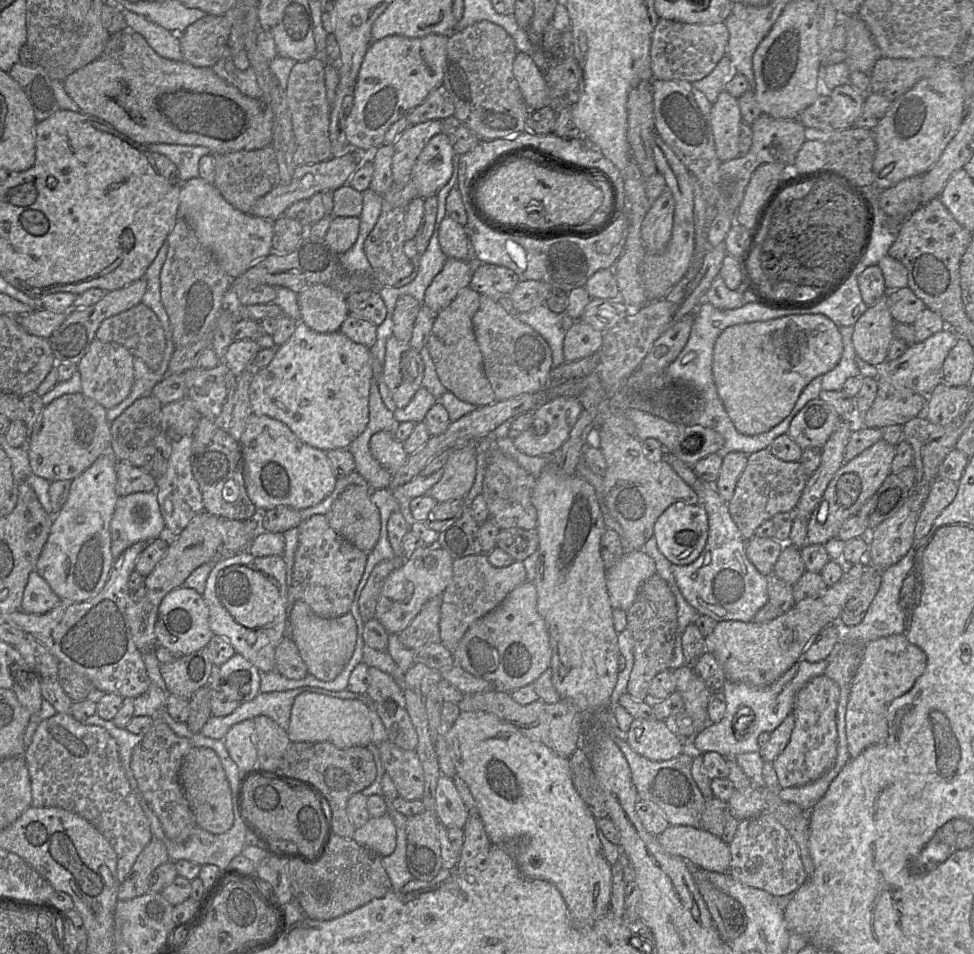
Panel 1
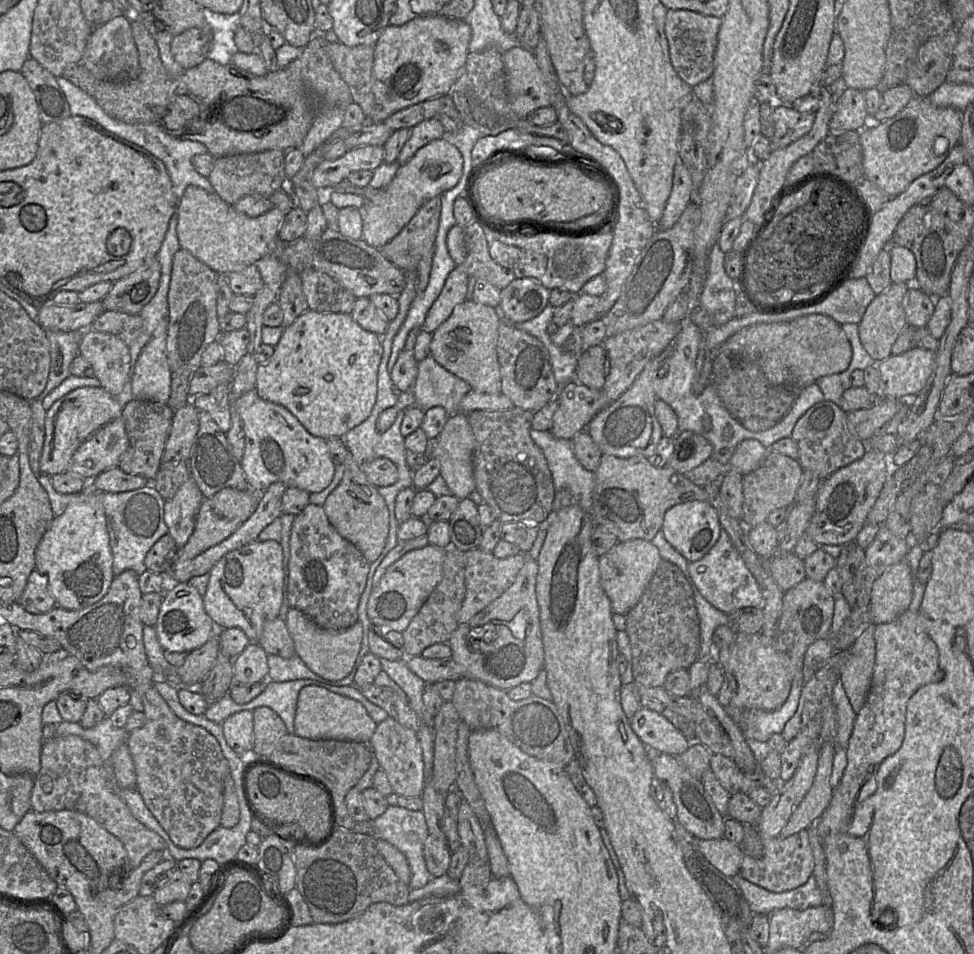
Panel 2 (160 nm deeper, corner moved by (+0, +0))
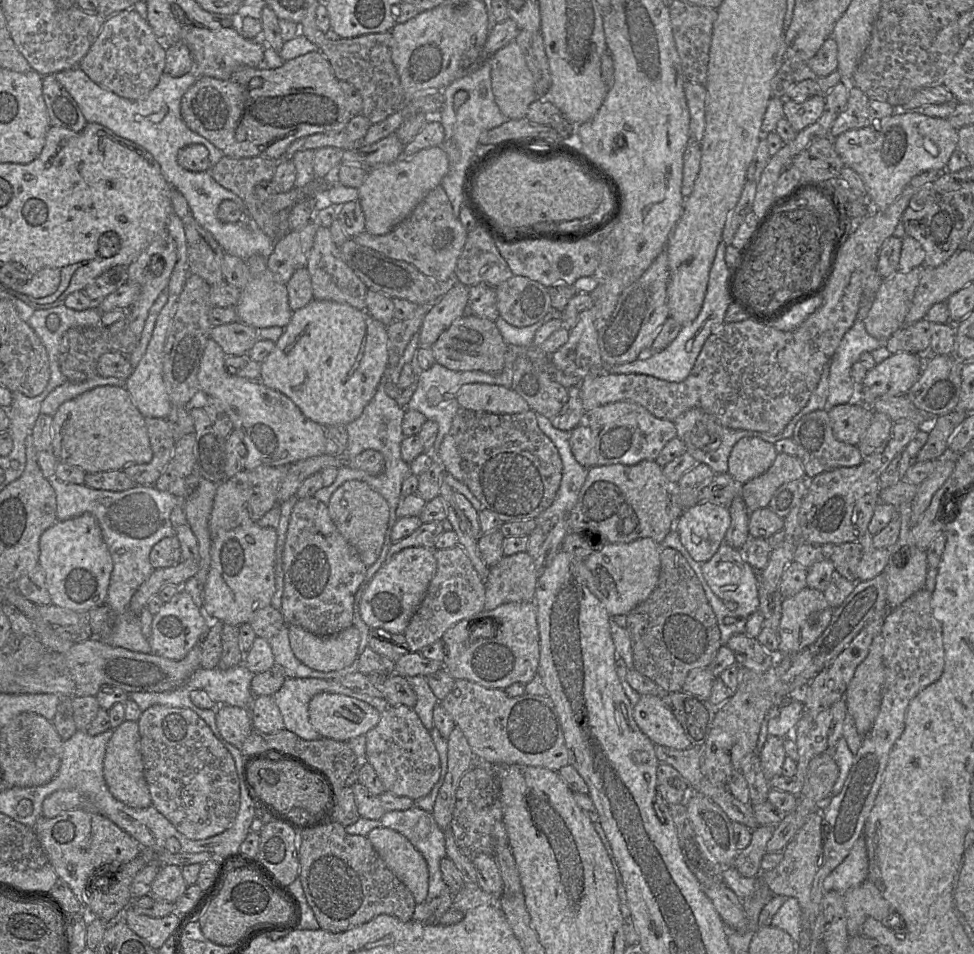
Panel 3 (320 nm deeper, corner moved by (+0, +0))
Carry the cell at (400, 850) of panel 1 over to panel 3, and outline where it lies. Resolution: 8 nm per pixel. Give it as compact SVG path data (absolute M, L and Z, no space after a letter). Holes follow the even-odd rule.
M413 806L405 811L385 812L380 823L382 827L390 828L405 836L424 857L429 873L427 901L431 901L450 890L444 882L440 870L440 861L446 857L444 830L438 826L432 813Z

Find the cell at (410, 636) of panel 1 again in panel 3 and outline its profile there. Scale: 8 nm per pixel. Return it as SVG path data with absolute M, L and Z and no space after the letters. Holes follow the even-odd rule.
M460 546L435 549L437 569L422 603L404 631L409 652L419 652L424 647L442 639L445 632L459 621L484 610L486 588L472 561Z

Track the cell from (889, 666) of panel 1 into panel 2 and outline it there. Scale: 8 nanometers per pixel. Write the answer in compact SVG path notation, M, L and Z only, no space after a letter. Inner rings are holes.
M907 610L892 622L877 624L874 638L876 656L872 682L863 707L856 713L846 748L847 766L828 807L815 824L822 845L826 837L845 832L856 806L875 793L879 765L902 744L910 697L921 686L939 682L945 676L939 668L938 647L923 628L918 612Z

